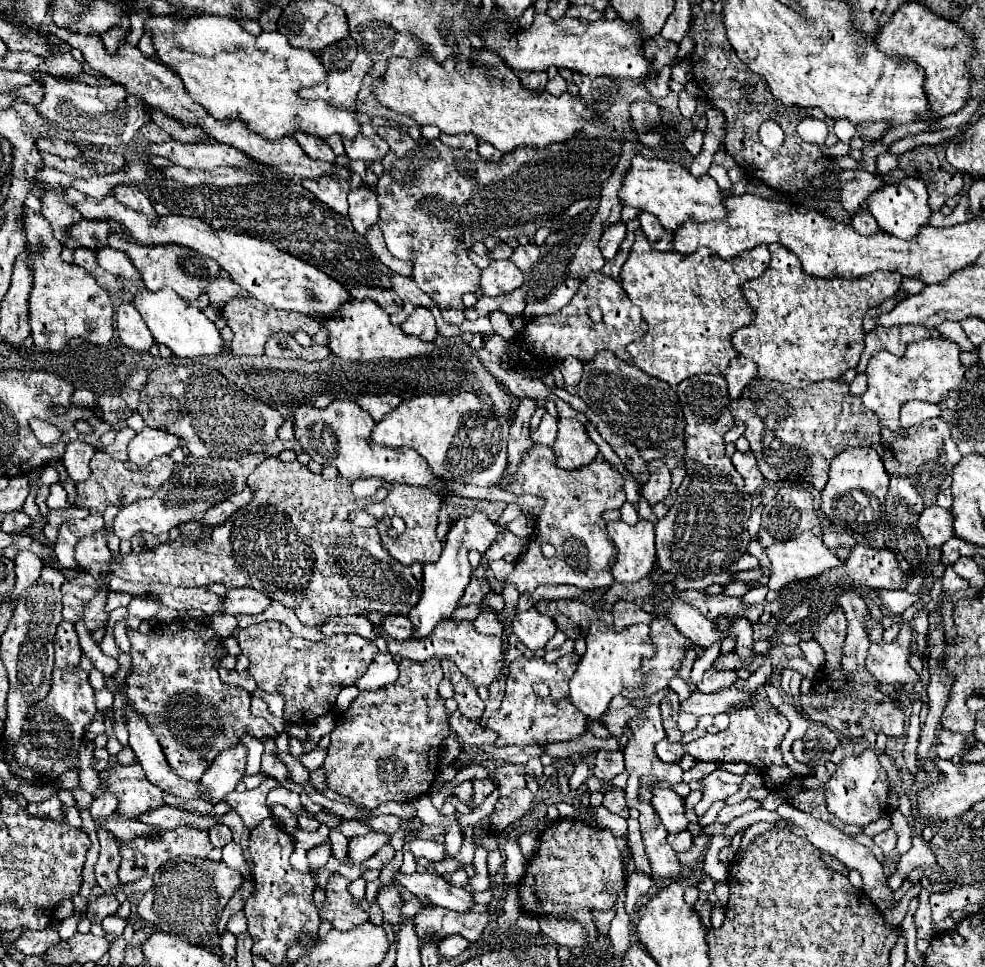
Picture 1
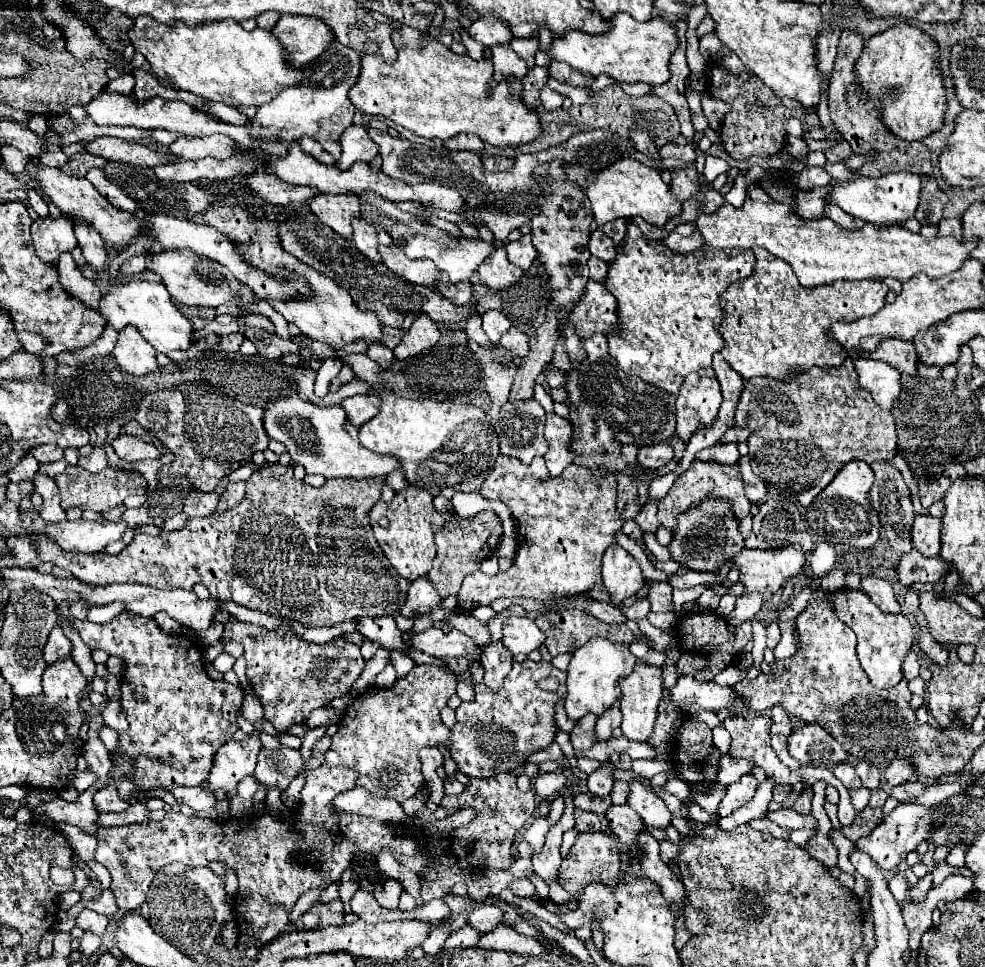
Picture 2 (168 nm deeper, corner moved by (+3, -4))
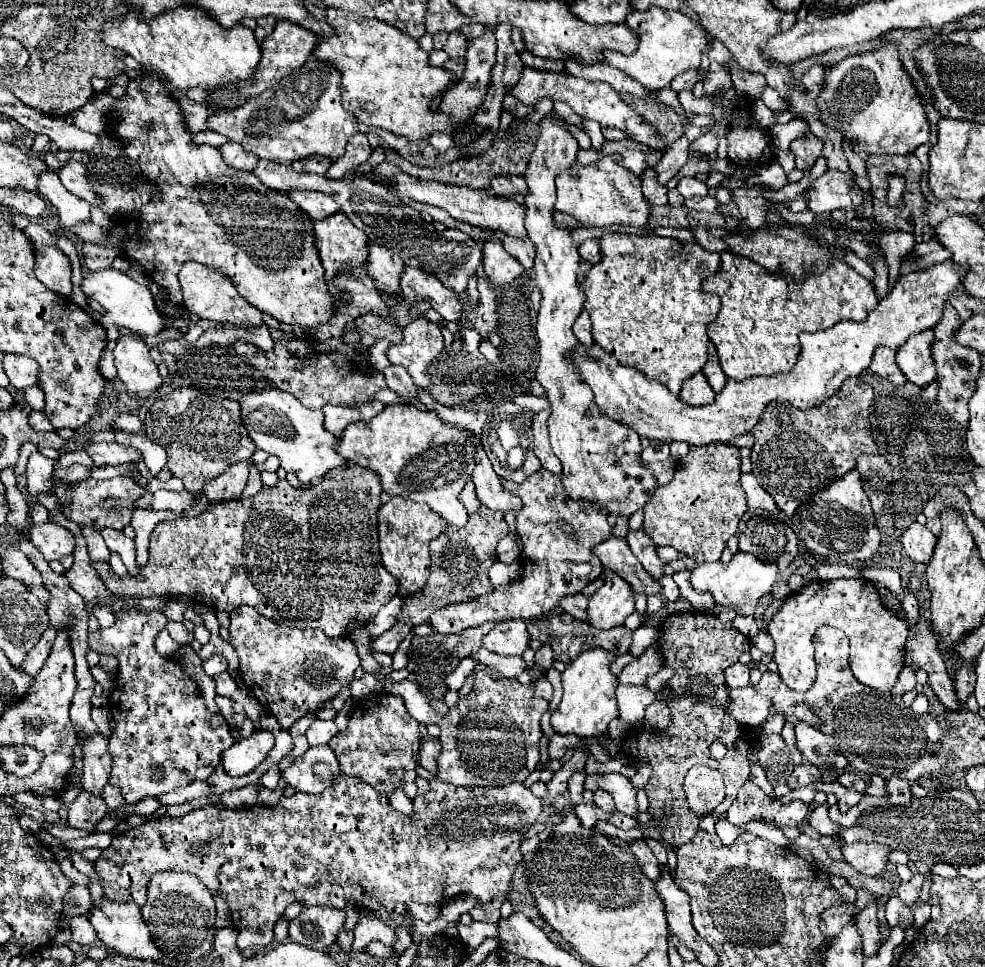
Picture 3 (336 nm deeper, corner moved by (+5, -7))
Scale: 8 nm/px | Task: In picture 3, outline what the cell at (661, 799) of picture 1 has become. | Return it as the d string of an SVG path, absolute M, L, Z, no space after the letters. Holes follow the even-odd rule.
M588 774L584 780L584 788L588 790L606 790L614 802L616 810L628 816L634 816L636 810L636 790L630 780L622 774Z

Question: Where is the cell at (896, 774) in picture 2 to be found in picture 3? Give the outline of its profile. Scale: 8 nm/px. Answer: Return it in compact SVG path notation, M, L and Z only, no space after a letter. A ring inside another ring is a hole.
M870 776L868 782L866 782L866 788L864 788L864 794L868 796L886 796L886 790L884 790L884 778L880 776Z

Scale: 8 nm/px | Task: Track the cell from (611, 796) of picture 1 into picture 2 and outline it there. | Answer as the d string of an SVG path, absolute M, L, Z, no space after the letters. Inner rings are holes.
M626 803L624 805L612 805L608 811L606 811L606 819L608 819L608 825L610 829L616 833L616 837L624 843L624 845L632 845L636 843L636 835L640 833L640 829L644 827L642 819L636 815L636 811L632 811L632 807L628 807Z

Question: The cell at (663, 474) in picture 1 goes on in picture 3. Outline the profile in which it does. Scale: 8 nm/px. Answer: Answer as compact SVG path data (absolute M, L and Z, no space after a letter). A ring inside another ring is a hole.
M644 530L638 532L630 532L626 536L626 542L630 546L630 550L634 552L634 556L640 560L640 564L644 566L646 572L652 574L654 580L660 580L664 576L664 562L656 556L656 544L648 538L648 534L644 534Z

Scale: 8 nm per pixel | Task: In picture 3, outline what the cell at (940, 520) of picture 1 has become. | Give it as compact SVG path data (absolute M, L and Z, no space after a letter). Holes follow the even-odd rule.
M914 522L912 526L906 528L906 532L902 534L902 544L906 554L914 560L914 562L924 562L928 564L932 558L932 550L936 546L936 536L922 524Z

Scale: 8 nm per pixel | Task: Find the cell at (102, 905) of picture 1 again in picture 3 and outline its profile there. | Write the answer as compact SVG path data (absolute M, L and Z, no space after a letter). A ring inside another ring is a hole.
M88 916L70 918L70 930L72 930L72 940L78 942L80 946L90 946L96 940L96 932L94 932Z

